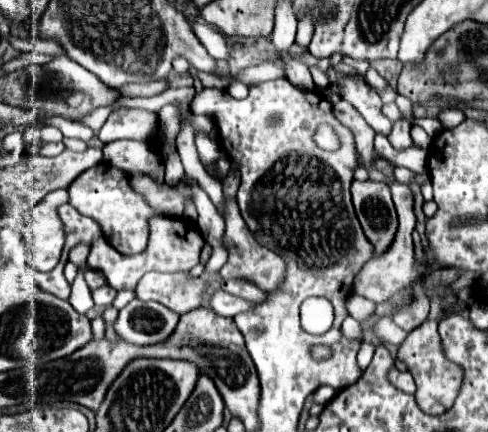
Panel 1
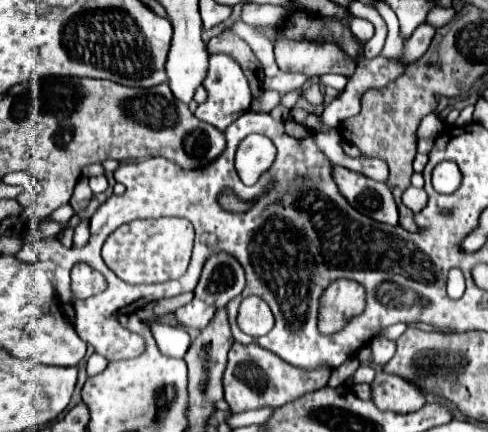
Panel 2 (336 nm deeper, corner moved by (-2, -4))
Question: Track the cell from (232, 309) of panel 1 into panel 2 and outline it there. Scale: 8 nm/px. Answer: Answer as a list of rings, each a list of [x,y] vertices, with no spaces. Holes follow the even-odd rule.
[[[194,298],[190,304],[178,308],[174,312],[174,316],[182,326],[188,326],[188,328],[194,328],[194,330],[202,330],[212,320],[214,312],[216,312],[214,306],[208,306],[206,302],[200,302],[200,300]]]

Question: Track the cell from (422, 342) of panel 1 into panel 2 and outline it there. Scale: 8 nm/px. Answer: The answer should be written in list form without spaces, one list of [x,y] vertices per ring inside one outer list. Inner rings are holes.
[[[378,372],[370,388],[372,388],[372,402],[380,410],[408,414],[420,410],[426,404],[426,396],[418,386],[412,386],[410,382],[402,382],[402,378],[394,374]]]

